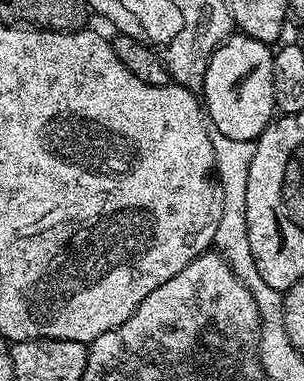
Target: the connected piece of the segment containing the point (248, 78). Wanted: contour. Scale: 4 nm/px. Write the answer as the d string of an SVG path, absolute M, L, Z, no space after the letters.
M232 33L219 44L219 48L211 54L209 69L205 69L205 81L201 88L201 99L205 104L205 115L210 126L221 129L221 133L225 133L225 137L233 137L233 141L258 139L262 131L273 122L273 116L276 114L273 93L274 60L275 56L268 44L242 33Z

